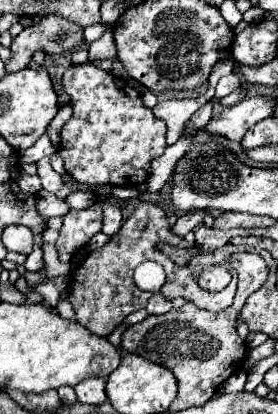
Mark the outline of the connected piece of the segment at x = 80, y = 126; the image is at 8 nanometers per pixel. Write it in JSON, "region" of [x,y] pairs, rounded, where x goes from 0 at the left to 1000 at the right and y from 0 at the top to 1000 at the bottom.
{"region":[[[263,155],[227,179],[263,280],[219,309],[212,372],[234,411],[277,440],[500,449],[543,425],[543,391],[601,357],[594,295],[507,251],[507,227],[442,188],[342,155]]]}

